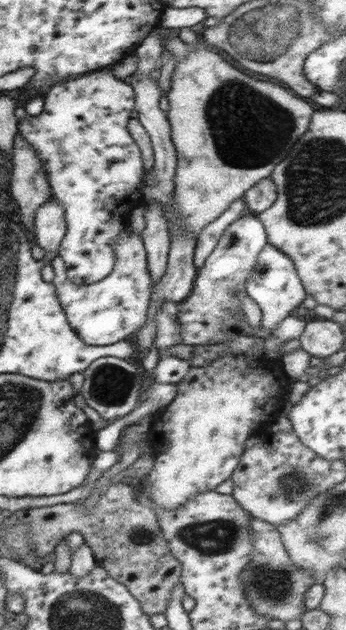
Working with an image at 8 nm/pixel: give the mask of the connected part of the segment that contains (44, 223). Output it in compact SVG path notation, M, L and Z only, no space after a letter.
M52 197L50 201L42 204L35 215L34 233L36 243L44 252L59 254L59 249L67 232L64 210Z

